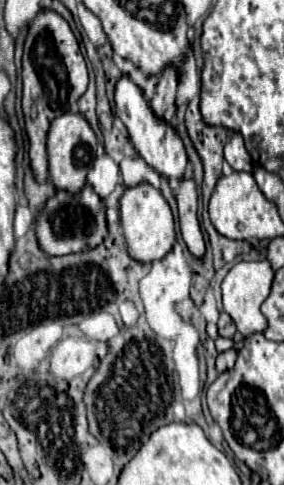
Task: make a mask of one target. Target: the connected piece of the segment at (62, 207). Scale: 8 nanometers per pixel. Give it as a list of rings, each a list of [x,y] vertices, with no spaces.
[[[85,185],[79,193],[57,191],[53,197],[47,199],[45,207],[39,209],[35,235],[37,235],[39,249],[51,257],[95,249],[103,243],[103,239],[107,239],[105,205],[91,185]]]

